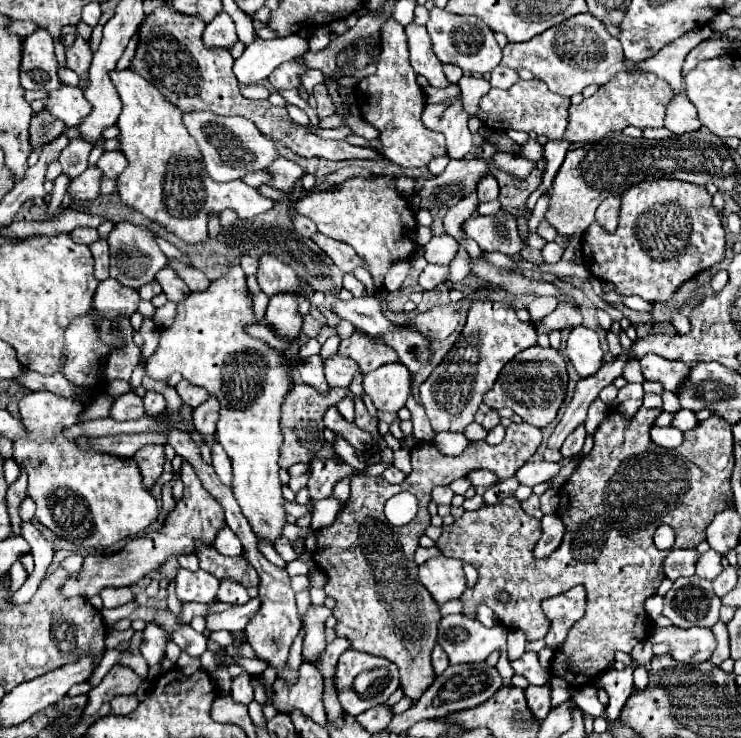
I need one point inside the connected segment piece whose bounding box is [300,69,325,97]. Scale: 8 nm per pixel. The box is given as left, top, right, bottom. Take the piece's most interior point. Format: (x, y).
(312, 77)

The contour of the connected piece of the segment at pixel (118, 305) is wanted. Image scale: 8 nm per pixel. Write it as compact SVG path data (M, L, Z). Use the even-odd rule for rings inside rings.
M107 278L99 284L95 292L95 310L109 320L115 320L119 314L131 316L137 310L139 292L133 288L125 288L113 278Z

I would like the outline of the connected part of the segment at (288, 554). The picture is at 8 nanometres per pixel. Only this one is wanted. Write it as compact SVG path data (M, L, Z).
M281 538L281 540L277 540L277 544L275 544L275 550L277 550L277 554L285 560L285 562L289 562L289 560L295 560L295 552L293 552L293 548L291 548L291 544L289 544L289 540L287 538Z

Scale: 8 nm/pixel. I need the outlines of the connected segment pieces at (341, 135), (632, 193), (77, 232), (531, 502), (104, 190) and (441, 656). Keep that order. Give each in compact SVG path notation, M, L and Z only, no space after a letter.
M308 124L307 128L323 139L344 140L347 136L353 134L353 132L351 132L350 128L347 126L342 126L337 129L324 129Z
M645 180L635 184L621 196L621 218L617 232L607 234L597 222L589 226L583 236L583 264L599 280L613 282L615 292L623 296L641 296L647 302L665 302L675 288L699 274L705 268L715 266L725 252L725 230L719 212L711 204L711 196L705 186L695 186L681 180Z
M75 228L75 230L69 232L69 236L77 244L91 244L91 242L95 242L99 238L95 228Z
M531 494L527 500L523 500L523 502L521 502L521 508L523 508L527 514L535 516L535 518L543 518L543 512L539 510L539 496L537 496L537 494Z
M115 150L115 152L105 152L97 166L103 170L103 182L101 182L101 194L107 196L107 194L113 194L117 188L115 188L115 180L119 178L119 174L127 168L127 160L125 160L125 154Z
M435 646L433 648L433 654L431 654L431 662L433 662L433 670L435 670L435 676L439 676L445 668L447 668L447 656L445 656L445 652L439 648L439 646Z

